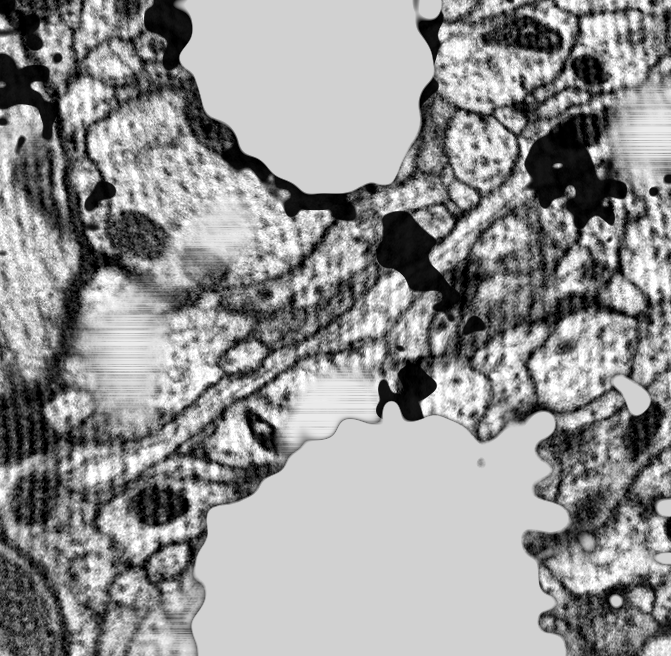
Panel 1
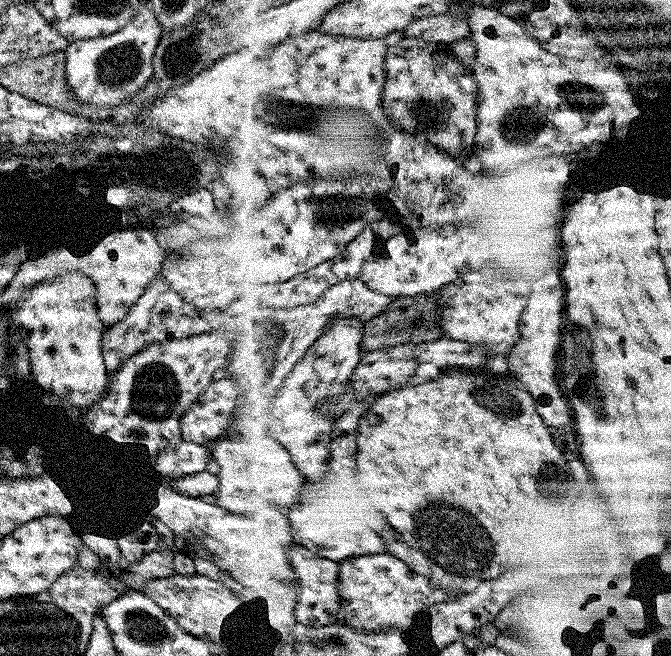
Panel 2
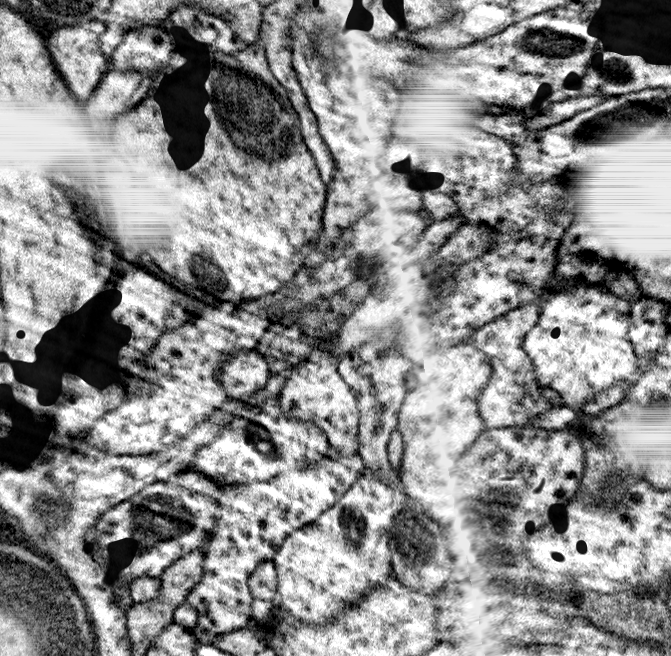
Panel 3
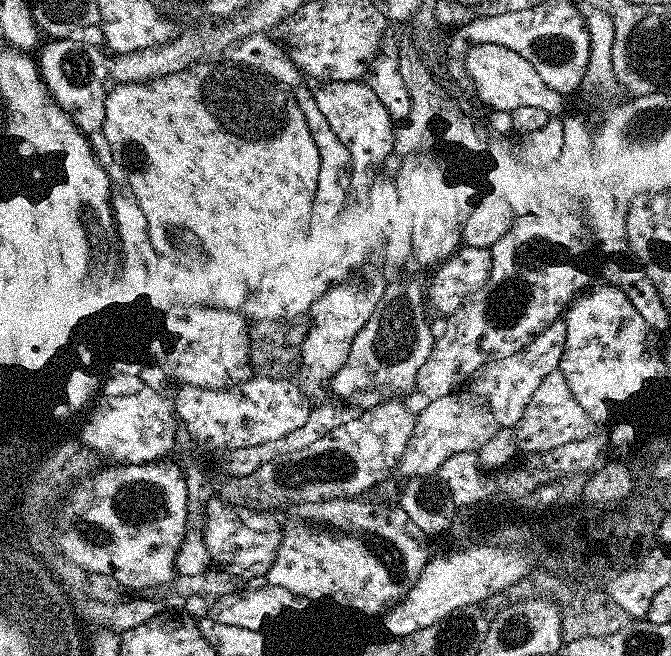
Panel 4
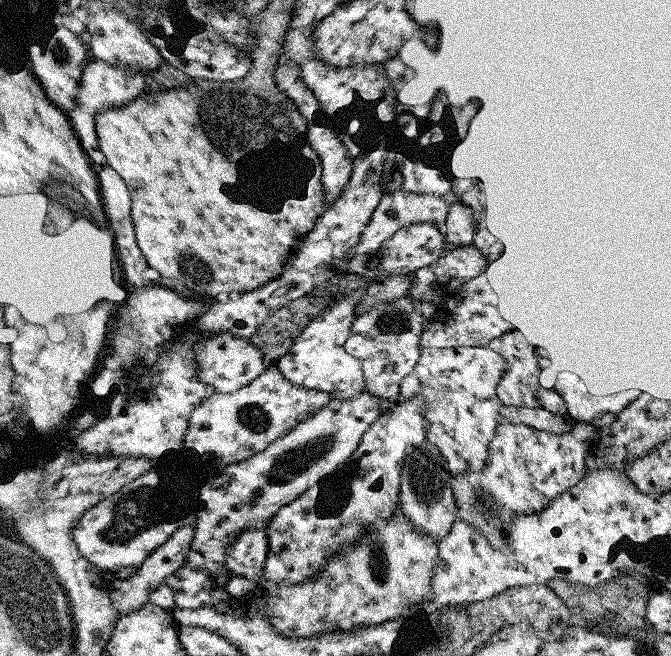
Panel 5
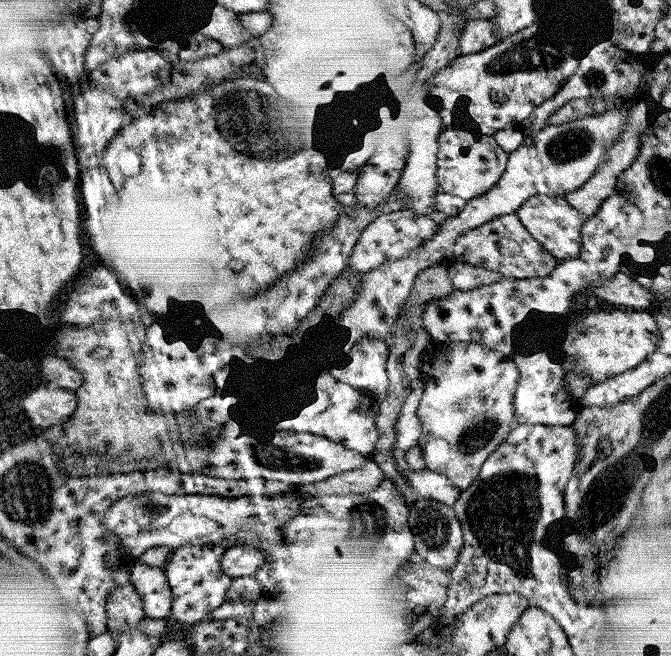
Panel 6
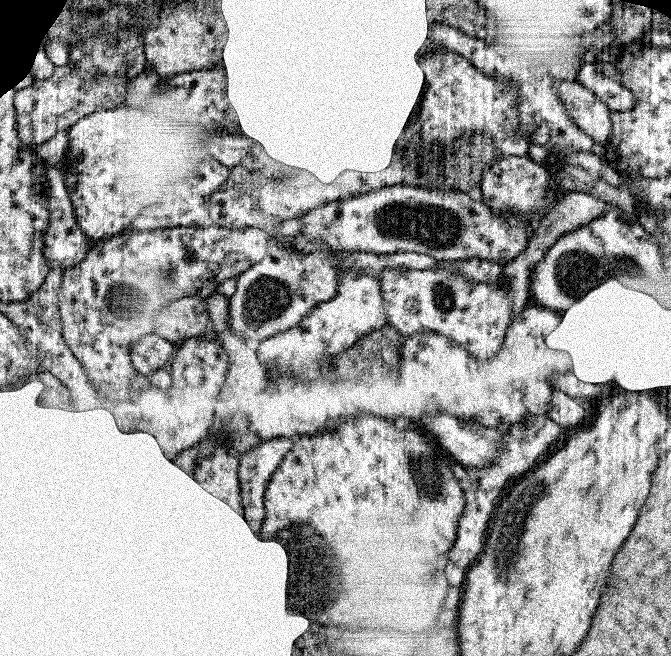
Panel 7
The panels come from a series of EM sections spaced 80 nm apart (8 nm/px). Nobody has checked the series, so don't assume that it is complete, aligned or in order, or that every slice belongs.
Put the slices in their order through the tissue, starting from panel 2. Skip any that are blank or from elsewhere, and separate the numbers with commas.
2, 4, 7, 5, 3, 1, 6

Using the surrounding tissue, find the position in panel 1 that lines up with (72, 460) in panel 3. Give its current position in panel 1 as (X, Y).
(69, 452)

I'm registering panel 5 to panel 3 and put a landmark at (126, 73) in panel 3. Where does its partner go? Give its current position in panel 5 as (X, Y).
(102, 74)

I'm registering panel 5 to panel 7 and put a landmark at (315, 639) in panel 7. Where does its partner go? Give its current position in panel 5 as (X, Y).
(193, 62)

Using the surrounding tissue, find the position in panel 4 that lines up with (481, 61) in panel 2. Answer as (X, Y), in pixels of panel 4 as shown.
(180, 556)

